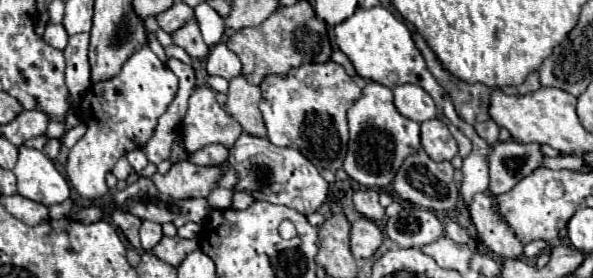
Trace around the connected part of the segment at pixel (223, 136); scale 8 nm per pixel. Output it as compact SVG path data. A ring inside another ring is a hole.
M196 87L190 97L188 113L182 121L184 129L184 147L188 153L194 153L210 143L222 143L232 147L236 139L244 133L240 123L234 121L214 97L214 91L208 87Z

